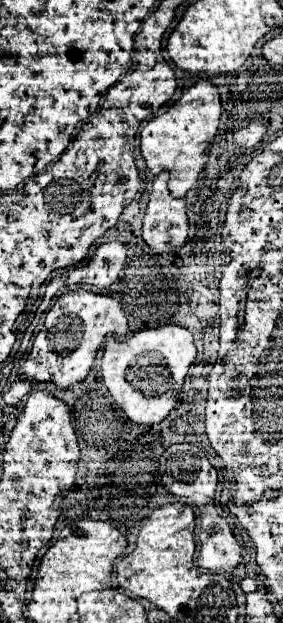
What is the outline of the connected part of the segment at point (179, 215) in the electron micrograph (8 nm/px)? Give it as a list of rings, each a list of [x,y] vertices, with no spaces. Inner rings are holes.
[[[149,198],[143,218],[143,240],[155,252],[171,252],[187,240],[187,214],[183,198]]]

